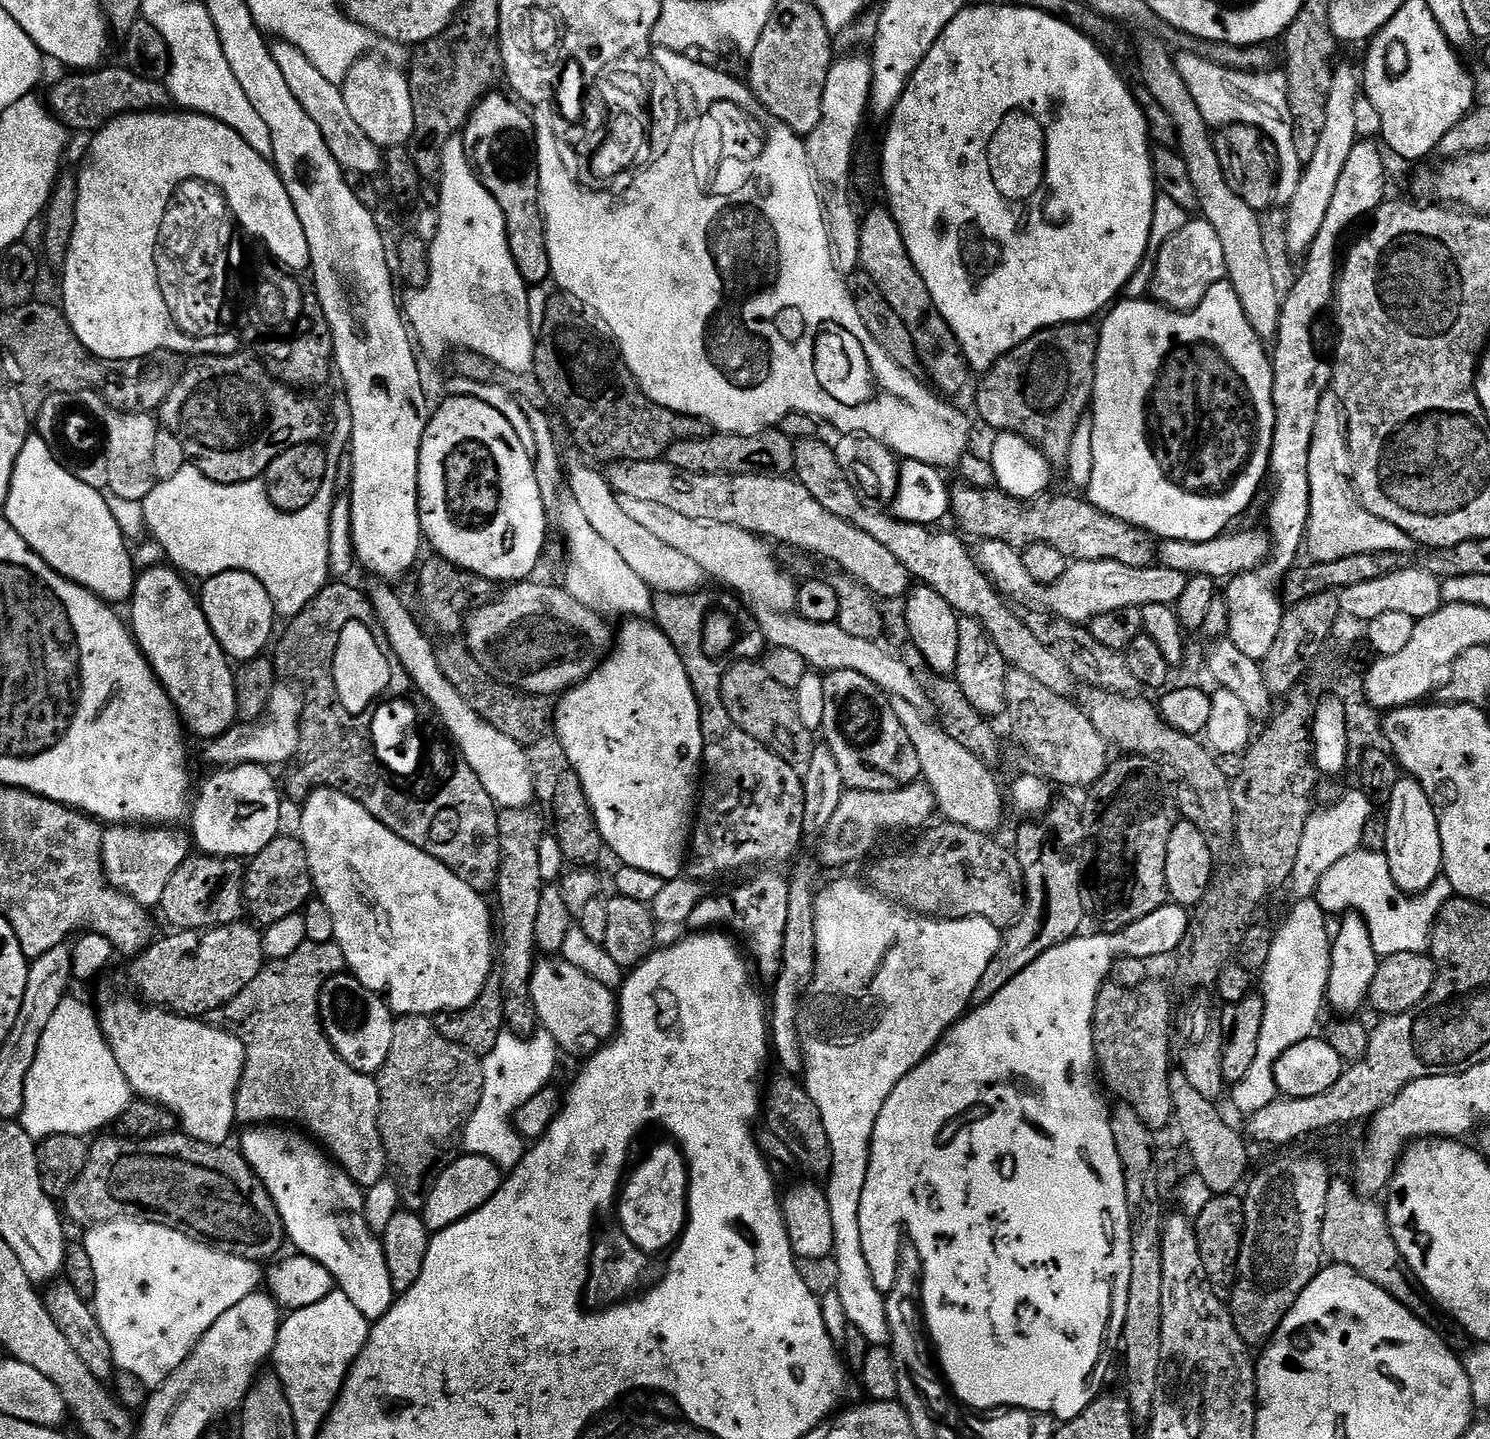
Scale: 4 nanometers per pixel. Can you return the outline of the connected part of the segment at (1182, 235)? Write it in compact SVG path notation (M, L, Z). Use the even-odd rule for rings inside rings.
M1203 218L1192 219L1185 222L1154 256L1151 299L1171 308L1173 312L1192 311L1202 302L1210 286L1214 286L1226 276L1226 258L1222 254L1222 242L1218 239L1214 226L1210 226L1210 222Z

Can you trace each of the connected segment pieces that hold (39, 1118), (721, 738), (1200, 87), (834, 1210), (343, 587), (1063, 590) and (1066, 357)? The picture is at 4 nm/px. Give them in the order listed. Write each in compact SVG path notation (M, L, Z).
M72 994L65 995L64 1000L62 1002L58 1002L58 1010L54 1010L54 1014L50 1018L50 1022L46 1026L45 1032L42 1033L42 1042L38 1042L38 1054L34 1058L34 1066L30 1066L30 1074L26 1074L26 1094L24 1095L24 1105L22 1106L22 1110L20 1111L19 1117L18 1117L18 1123L26 1130L26 1134L30 1134L30 1138L34 1141L41 1141L45 1140L46 1138L50 1138L54 1134L74 1134L75 1136L83 1136L85 1138L91 1137L91 1132L99 1133L101 1130L99 1128L104 1128L107 1126L115 1125L116 1120L120 1115L126 1111L127 1108L132 1104L134 1099L134 1093L132 1090L132 1086L128 1079L126 1078L126 1074L122 1072L122 1066L118 1066L118 1058L114 1058L114 1050L110 1050L110 1046L106 1042L106 1038L102 1034L102 1030L100 1029L100 1017L97 1015L97 1013L94 1011L94 1008L91 1008L88 1004L83 1004L80 1000L75 1000L74 997L72 997Z
M696 700L700 707L700 725L704 739L702 791L698 811L690 833L690 863L686 872L693 880L707 881L707 876L732 872L743 864L772 864L784 860L800 844L804 826L804 781L789 761L778 758L762 742L750 738L730 718L720 700Z
M1180 52L1175 57L1176 69L1198 110L1209 126L1225 124L1249 124L1256 128L1276 147L1274 160L1278 165L1278 175L1274 180L1274 204L1280 210L1287 209L1288 203L1298 190L1302 157L1292 133L1294 121L1288 114L1288 78L1283 71L1239 72L1226 70L1209 60L1198 58L1193 52Z
M836 880L833 884L821 887L816 893L816 917L814 918L814 930L816 931L816 973L812 978L812 984L802 997L800 1006L800 1025L798 1034L800 1035L800 1045L804 1055L804 1070L802 1073L802 1083L810 1098L818 1106L819 1113L822 1114L822 1123L826 1126L826 1135L829 1139L829 1150L831 1152L830 1167L826 1172L826 1191L828 1194L828 1205L830 1206L830 1218L834 1222L834 1248L832 1257L838 1262L838 1282L834 1289L834 1296L840 1299L840 1308L844 1311L847 1323L853 1328L862 1330L862 1334L867 1338L869 1345L884 1346L889 1343L890 1326L888 1325L888 1305L885 1293L874 1286L874 1278L870 1275L870 1265L866 1263L866 1253L862 1250L862 1230L860 1229L860 1203L862 1202L862 1190L865 1186L866 1170L868 1169L869 1150L872 1145L872 1135L874 1134L874 1122L878 1122L878 1114L882 1114L882 1106L886 1106L886 1098L914 1070L923 1060L931 1054L944 1033L964 1015L969 1007L970 999L986 966L998 954L1000 949L1001 929L995 928L986 918L971 916L961 920L937 920L935 918L925 918L915 914L909 914L901 910L885 896L865 886L863 883L855 884L852 880Z
M329 582L324 585L317 596L315 596L301 612L287 621L288 629L276 648L274 663L276 671L285 681L296 682L306 679L306 673L319 671L322 665L331 665L333 656L338 647L339 632L351 620L358 620L366 625L372 636L385 654L390 663L391 676L393 678L404 678L400 680L400 690L406 694L413 691L412 679L405 672L405 668L398 662L398 656L394 654L392 647L386 638L386 632L382 630L377 620L376 611L372 609L372 601L367 595L364 596L356 588L351 588L348 582Z
M982 540L975 546L977 547L976 550L974 548L976 567L1005 597L1013 601L1029 600L1032 606L1039 606L1053 617L1069 620L1071 624L1083 625L1106 610L1141 609L1146 604L1175 605L1186 583L1182 573L1169 568L1159 566L1135 568L1122 566L1122 562L1113 560L1078 560L1069 563L1068 569L1052 584L1036 584L1034 578L1026 574L1020 552L1006 542Z
M1081 322L1078 324L1056 324L1053 328L1044 328L1041 332L1036 332L1030 338L1026 338L1014 350L1010 350L1001 360L996 363L993 368L988 369L979 377L980 385L976 388L976 412L989 424L990 427L996 428L997 433L1012 432L1016 436L1026 438L1035 448L1048 459L1049 465L1063 465L1068 459L1068 450L1070 446L1070 438L1076 433L1079 427L1080 416L1089 411L1090 401L1092 399L1092 387L1094 386L1094 378L1096 377L1096 355L1098 354L1098 338L1100 333L1097 325L1092 322Z

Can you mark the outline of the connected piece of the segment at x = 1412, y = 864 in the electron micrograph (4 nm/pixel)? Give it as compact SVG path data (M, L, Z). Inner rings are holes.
M1411 778L1397 779L1386 803L1388 818L1385 826L1386 844L1384 855L1388 858L1390 874L1403 892L1422 894L1441 877L1444 867L1442 858L1442 834L1438 834L1438 818L1434 806L1422 790L1422 786Z

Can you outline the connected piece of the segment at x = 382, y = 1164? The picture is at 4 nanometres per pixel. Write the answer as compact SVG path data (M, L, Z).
M305 940L290 958L265 963L258 978L254 978L242 994L208 1013L206 1020L233 1032L244 1043L246 1062L236 1095L237 1121L244 1126L272 1126L277 1122L299 1126L323 1145L327 1155L356 1185L367 1190L385 1179L390 1168L384 1140L380 1136L380 1086L369 1073L354 1070L342 1062L320 1025L320 988L325 980L341 975L345 968L344 955L337 944Z

